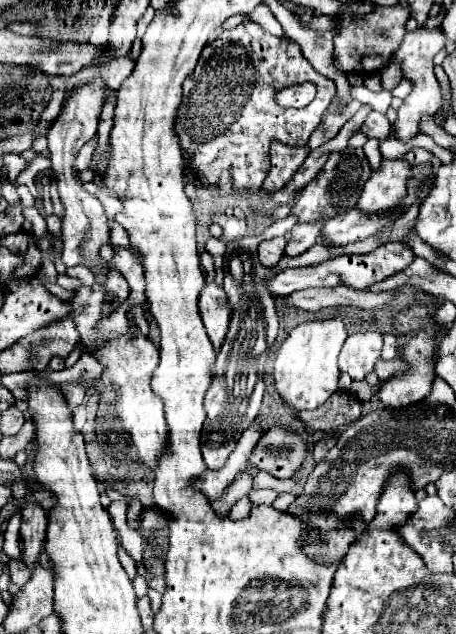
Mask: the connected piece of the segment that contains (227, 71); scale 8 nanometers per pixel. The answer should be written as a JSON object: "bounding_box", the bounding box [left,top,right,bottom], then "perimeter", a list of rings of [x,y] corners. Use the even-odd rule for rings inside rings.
{"bounding_box":[175,39,335,195],"perimeter":[[[279,39],[281,47],[275,47],[273,51],[265,49],[265,53],[251,53],[249,59],[249,71],[247,65],[217,65],[217,69],[195,71],[185,83],[183,83],[183,105],[179,107],[179,117],[175,117],[175,133],[179,137],[179,145],[185,153],[191,155],[187,161],[187,169],[193,173],[193,179],[203,181],[209,187],[219,187],[221,195],[243,193],[245,189],[251,193],[257,193],[261,189],[261,183],[269,171],[269,145],[273,139],[277,139],[283,145],[289,147],[303,147],[307,145],[311,133],[321,123],[325,109],[329,107],[333,95],[335,95],[335,83],[321,73],[315,75],[315,69],[311,63],[303,57],[297,43],[289,43],[285,39]],[[313,81],[317,85],[317,97],[303,109],[283,109],[273,101],[273,93],[277,93],[283,87],[297,85]]]}

